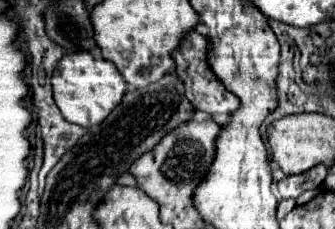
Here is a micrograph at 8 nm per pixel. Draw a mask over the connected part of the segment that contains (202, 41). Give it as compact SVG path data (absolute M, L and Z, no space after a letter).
M196 30L190 32L180 48L172 54L174 60L176 60L176 72L178 76L184 80L186 84L186 92L190 90L192 96L188 96L188 100L196 106L196 110L204 110L204 112L210 112L210 114L220 114L220 112L226 112L226 114L232 114L238 110L238 104L240 100L226 90L226 86L218 80L218 76L214 76L214 70L210 68L210 62L208 62L208 38L198 34Z

